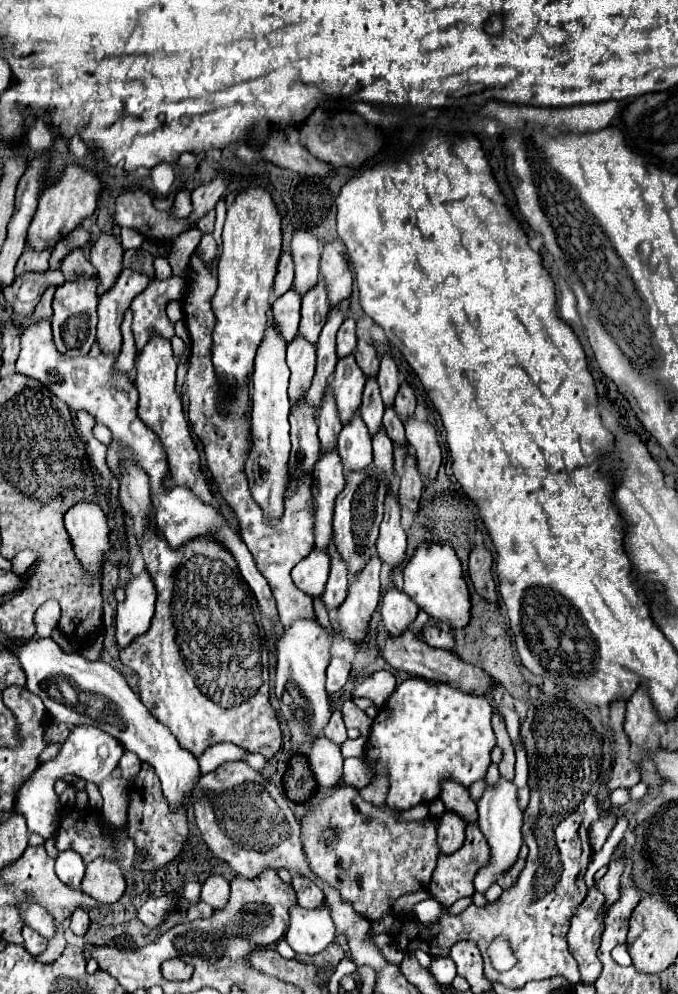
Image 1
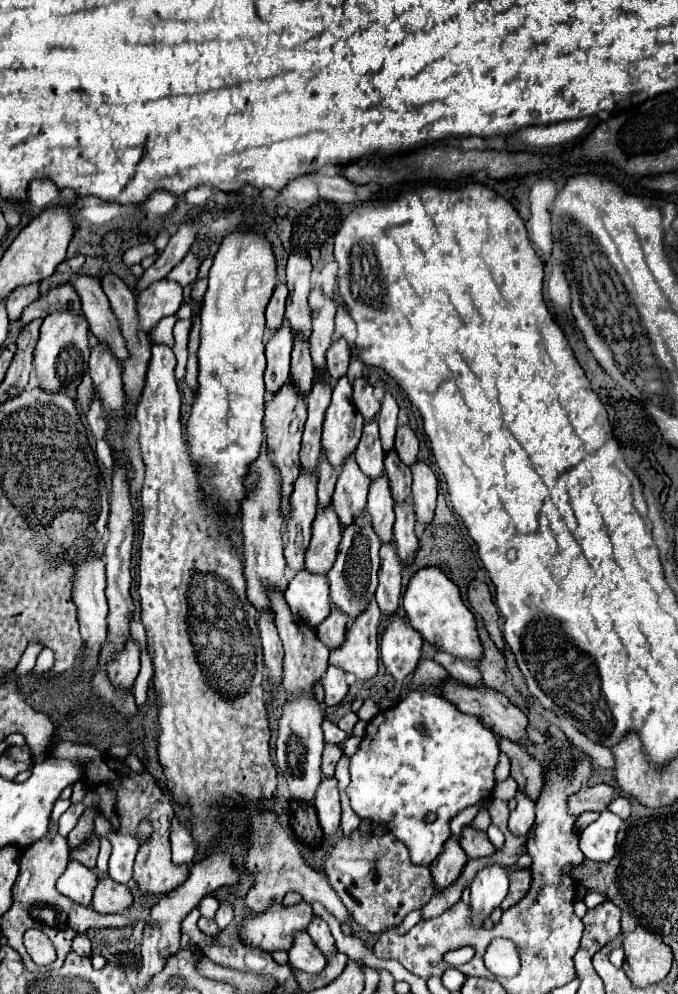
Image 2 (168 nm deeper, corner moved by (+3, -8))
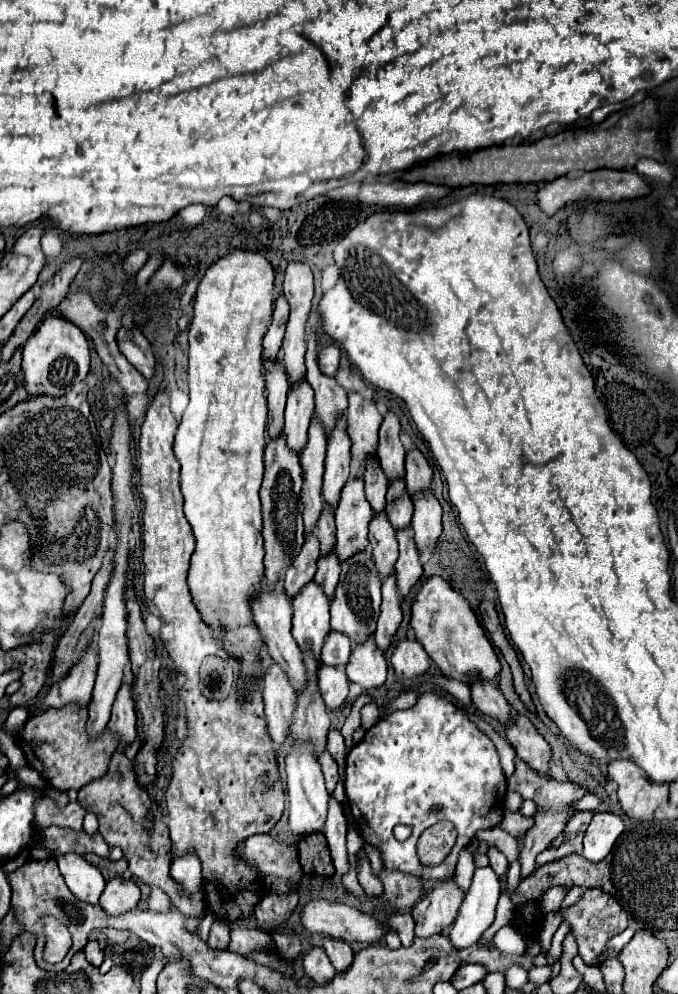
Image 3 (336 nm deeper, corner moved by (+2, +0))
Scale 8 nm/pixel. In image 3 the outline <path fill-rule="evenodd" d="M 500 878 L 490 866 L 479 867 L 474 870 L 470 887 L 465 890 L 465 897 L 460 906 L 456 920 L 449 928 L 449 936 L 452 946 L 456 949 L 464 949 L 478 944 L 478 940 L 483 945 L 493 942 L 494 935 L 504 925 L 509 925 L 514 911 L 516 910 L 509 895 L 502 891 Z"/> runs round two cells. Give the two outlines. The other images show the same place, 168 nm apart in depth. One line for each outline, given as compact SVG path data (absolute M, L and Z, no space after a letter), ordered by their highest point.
M492 867L474 870L456 920L448 930L454 948L464 949L478 944L482 933L493 924L498 897L502 892L500 885L500 878Z
M505 891L501 892L501 896L498 897L498 899L496 913L494 915L495 920L492 922L493 924L482 933L480 939L483 945L489 945L493 942L496 932L504 925L509 925L510 920L514 915L513 913L516 910L514 904L510 901L509 895Z

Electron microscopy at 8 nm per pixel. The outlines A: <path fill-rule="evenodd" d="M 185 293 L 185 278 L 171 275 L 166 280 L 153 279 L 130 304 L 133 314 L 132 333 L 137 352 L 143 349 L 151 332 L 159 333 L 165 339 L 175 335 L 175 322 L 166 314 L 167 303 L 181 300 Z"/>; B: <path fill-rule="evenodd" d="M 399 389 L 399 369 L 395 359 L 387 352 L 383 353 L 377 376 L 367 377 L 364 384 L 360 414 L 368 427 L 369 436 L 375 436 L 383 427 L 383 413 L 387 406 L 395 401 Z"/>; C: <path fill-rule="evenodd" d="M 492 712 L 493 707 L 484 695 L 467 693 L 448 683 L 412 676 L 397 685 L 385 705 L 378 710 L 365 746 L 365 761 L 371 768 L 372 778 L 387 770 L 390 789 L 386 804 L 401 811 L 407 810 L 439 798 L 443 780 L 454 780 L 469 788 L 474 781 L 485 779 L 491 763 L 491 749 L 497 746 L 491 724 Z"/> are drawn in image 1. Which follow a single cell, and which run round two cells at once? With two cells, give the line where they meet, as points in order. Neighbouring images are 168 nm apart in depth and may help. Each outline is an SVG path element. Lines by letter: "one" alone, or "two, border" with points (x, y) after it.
A: one
B: two, border (375, 376), (381, 398), (386, 406)
C: one

